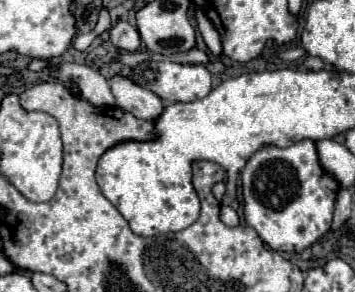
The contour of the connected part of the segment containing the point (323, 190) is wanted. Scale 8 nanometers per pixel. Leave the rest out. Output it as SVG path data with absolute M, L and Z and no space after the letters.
M301 140L289 148L265 146L247 160L241 180L245 220L269 248L301 252L331 230L339 182L319 164L313 140Z

